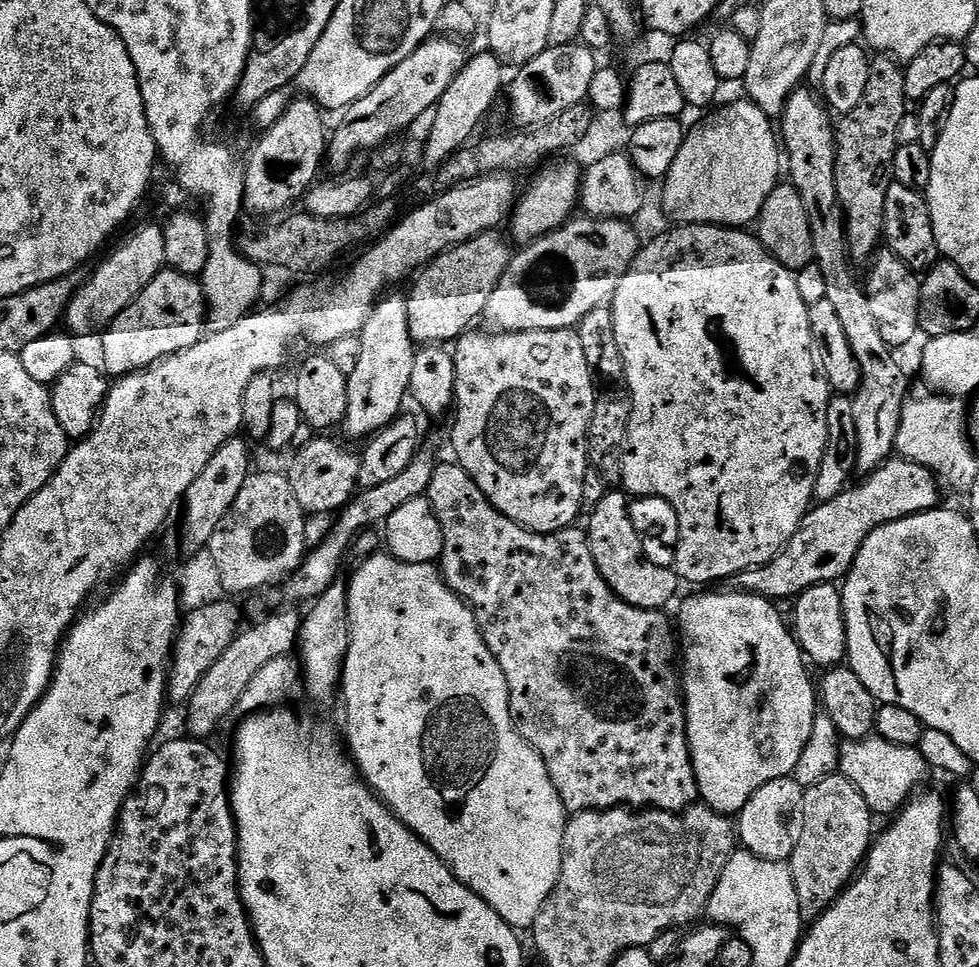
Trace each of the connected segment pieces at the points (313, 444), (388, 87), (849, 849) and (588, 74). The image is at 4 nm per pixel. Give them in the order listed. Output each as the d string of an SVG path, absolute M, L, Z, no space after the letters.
M316 434L306 446L293 451L292 461L286 468L286 475L298 498L298 505L309 517L339 513L358 491L361 453L347 448L343 439L331 440L328 436L331 435Z
M433 35L385 74L368 94L345 108L340 116L340 125L330 132L326 149L327 167L344 168L359 152L367 148L379 149L391 141L388 140L391 136L406 131L424 115L425 119L440 103L450 82L454 82L456 75L468 65L469 49L460 44L463 43L451 35Z
M841 774L807 785L804 796L804 816L799 826L801 838L794 847L790 867L803 919L811 922L855 881L868 856L868 849L872 847L874 813L866 804L862 791Z
M580 43L549 46L532 61L515 69L516 77L513 80L511 77L506 100L508 96L512 116L520 123L517 125L545 124L550 122L550 118L558 118L562 110L570 110L570 106L578 106L587 101L590 78L594 78L598 61L595 54Z

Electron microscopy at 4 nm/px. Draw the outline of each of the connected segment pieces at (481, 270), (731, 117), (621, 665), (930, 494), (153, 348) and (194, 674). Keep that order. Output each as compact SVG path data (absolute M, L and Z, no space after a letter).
M496 230L483 232L482 235L475 236L473 240L455 244L453 248L448 248L436 259L419 269L418 275L411 281L412 293L407 293L406 296L410 334L417 345L444 346L449 342L455 342L475 325L472 324L475 320L479 321L483 317L490 294L494 293L514 255L514 248L511 248L513 245L507 239L504 241L499 236L500 234Z
M741 98L733 104L728 104L725 108L717 107L713 116L708 116L696 129L689 131L685 135L682 142L682 150L678 150L678 158L674 158L674 166L670 166L668 175L664 177L662 185L664 187L664 206L665 213L669 221L675 222L677 225L686 224L718 224L722 228L743 229L745 226L751 225L760 217L762 206L766 202L766 198L770 198L772 191L776 189L778 181L782 176L782 144L778 139L777 129L774 127L773 121L757 106L753 100Z
M437 463L426 497L441 523L444 549L438 567L444 581L465 600L476 616L480 633L490 654L494 654L498 666L502 666L502 674L506 674L512 721L523 740L546 762L550 782L554 782L554 790L558 790L558 798L562 798L565 813L605 812L607 808L625 806L633 810L657 808L663 812L685 812L697 803L700 791L694 774L692 755L688 749L688 723L684 720L682 676L678 671L678 636L674 631L673 621L671 624L664 617L663 611L655 608L635 608L618 598L618 594L614 594L612 587L602 578L594 562L594 554L590 554L588 534L583 527L563 528L560 532L532 532L523 528L518 522L506 518L506 514L499 512L459 464Z
M890 458L861 480L864 480L861 484L853 483L842 494L817 503L784 549L770 562L751 568L749 572L739 572L734 577L735 587L742 592L781 602L791 601L810 586L843 581L858 550L874 529L919 512L930 512L942 504L941 481L926 466L913 460Z
M161 271L140 296L107 326L104 334L102 367L112 378L141 372L167 356L194 346L206 335L206 305L199 279L181 272Z
M223 598L189 611L183 617L172 649L172 663L168 669L167 699L171 703L173 700L180 706L187 705L206 670L210 670L210 666L214 666L214 662L218 662L222 654L226 654L226 646L235 642L238 635L236 623L240 620L240 608L235 602L235 599Z

